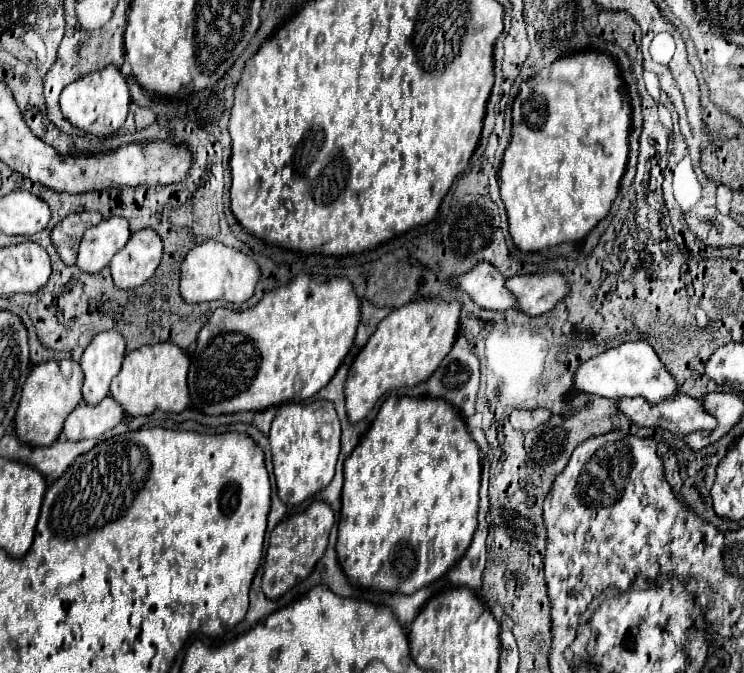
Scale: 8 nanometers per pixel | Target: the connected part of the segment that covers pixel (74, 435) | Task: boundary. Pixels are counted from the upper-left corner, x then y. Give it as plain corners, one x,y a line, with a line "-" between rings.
108,395
96,407
80,403
64,423
64,437
70,441
82,441
100,437
102,433
114,429
124,419
122,407

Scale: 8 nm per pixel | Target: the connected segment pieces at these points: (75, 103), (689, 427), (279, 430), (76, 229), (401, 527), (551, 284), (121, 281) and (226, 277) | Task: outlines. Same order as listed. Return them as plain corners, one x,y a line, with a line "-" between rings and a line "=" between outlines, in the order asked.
106,67
106,69
94,71
92,75
86,75
84,79
70,83
60,95
62,115
74,127
78,127
90,135
98,135
98,137
112,135
124,125
130,103
132,101
130,101
130,93
128,93
128,83
118,67
=
676,393
660,403
648,403
644,397
624,397
618,401
618,411
624,413
628,419
632,419
636,425
642,427
662,427
672,431
678,437
684,437
690,431
698,431
698,429
714,429
716,427
716,417
708,415
706,411
702,411
700,403
684,393
=
316,399
312,403
282,405
272,421
268,439
272,449
278,497
284,505
298,505
328,487
334,477
340,453
340,423
332,401
=
80,211
80,213
70,213
66,219
62,219
54,229
52,229
52,243
56,247
56,253
62,257
66,265
76,265
76,255
78,255
78,245
88,227
94,227
100,223
102,215
98,211
=
388,397
372,427
344,463
336,553
348,581
356,587
412,595
444,575
472,543
480,471
480,449
450,403
428,397
=
544,273
544,275
520,275
508,277
506,289
516,297
516,307
526,315
542,315
550,311
564,295
568,295
570,285
566,275
=
152,229
134,233
112,261
110,271
118,289
134,289
148,281
162,257
162,239
=
210,239
194,245
184,257
180,267
180,295
186,303
204,303
222,299
240,305
252,297
258,279
260,279
258,265
248,255

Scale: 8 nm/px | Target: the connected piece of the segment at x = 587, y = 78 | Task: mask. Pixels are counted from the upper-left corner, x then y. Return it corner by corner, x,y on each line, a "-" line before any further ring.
576,53
576,55
566,55
564,59
558,59
552,63
552,67
546,67
536,75
536,79
530,79
530,83
522,83
518,97
514,99
512,105
512,141
506,147
502,167
500,167
500,197
504,201
506,213
508,213
508,225
510,225
510,235
514,245
524,251
524,253
536,253
544,249
552,249
562,243
580,243
596,225
600,219
604,219
612,207
612,201
618,195
620,189
620,179
626,171
628,163
628,139
630,139
630,129
632,129
632,107
630,107
630,97
626,91
626,85
618,73
618,67
610,61
608,55
604,53

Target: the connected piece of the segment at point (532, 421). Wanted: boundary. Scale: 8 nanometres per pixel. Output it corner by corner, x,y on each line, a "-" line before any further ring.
532,409
532,411
512,411
510,415
510,423
514,429
524,429
530,431
542,423
546,423
550,419
550,411
548,409

